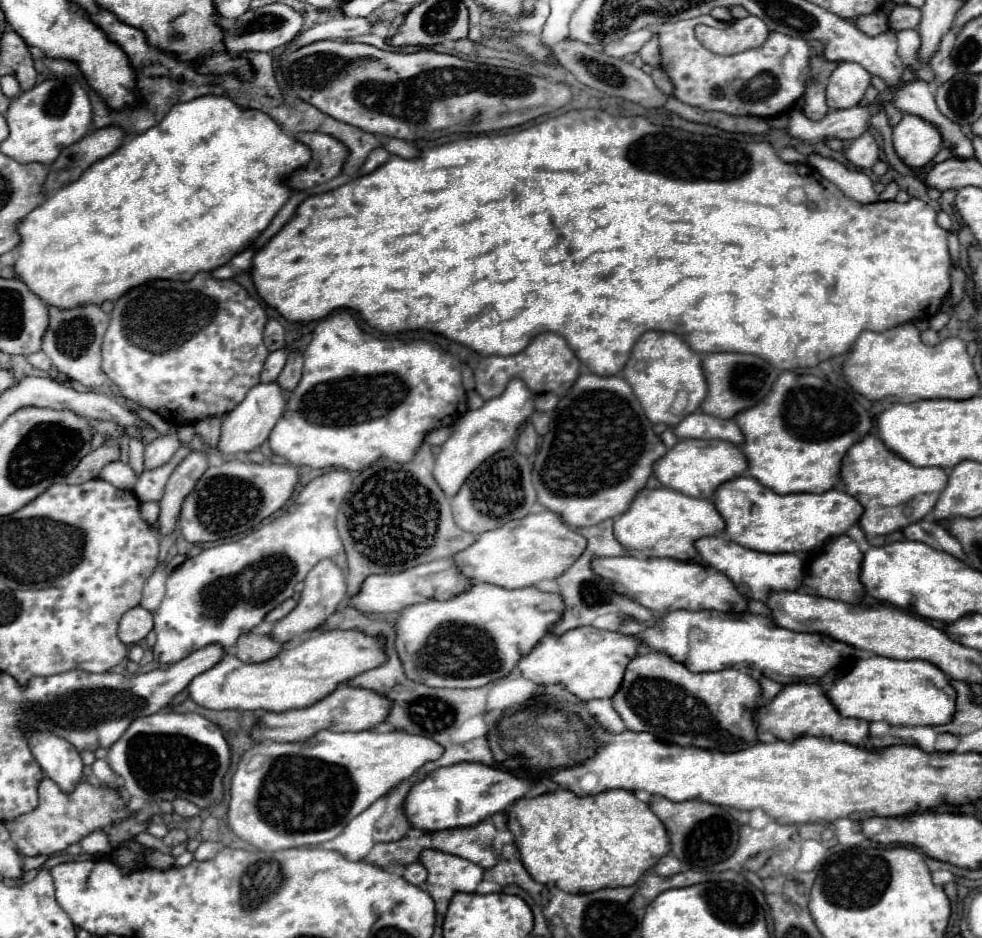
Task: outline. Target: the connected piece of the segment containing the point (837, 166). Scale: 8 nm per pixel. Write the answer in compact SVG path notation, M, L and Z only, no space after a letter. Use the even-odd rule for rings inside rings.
M809 154L807 162L813 168L817 168L823 178L833 182L839 190L843 190L843 194L849 196L851 200L857 200L863 204L879 200L879 194L873 188L873 180L867 174L851 170L851 168L843 166L841 162L833 160L833 158L825 158L821 154Z

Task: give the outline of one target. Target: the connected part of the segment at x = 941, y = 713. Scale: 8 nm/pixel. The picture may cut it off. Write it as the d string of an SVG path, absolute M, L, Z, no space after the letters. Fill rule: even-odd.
M885 656L857 658L827 690L827 698L841 716L867 722L885 720L903 726L947 724L955 712L955 690L947 676L925 660L885 660Z

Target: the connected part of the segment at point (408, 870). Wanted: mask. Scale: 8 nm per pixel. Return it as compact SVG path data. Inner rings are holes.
M413 862L413 864L407 864L405 866L405 872L403 872L403 878L415 886L421 886L427 878L427 870L421 862Z

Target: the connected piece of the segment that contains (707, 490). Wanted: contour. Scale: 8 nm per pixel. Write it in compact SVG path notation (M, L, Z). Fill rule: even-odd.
M679 440L665 456L653 462L653 474L657 480L671 490L683 492L693 498L711 498L713 488L721 486L733 476L741 476L747 470L743 452L725 440Z

